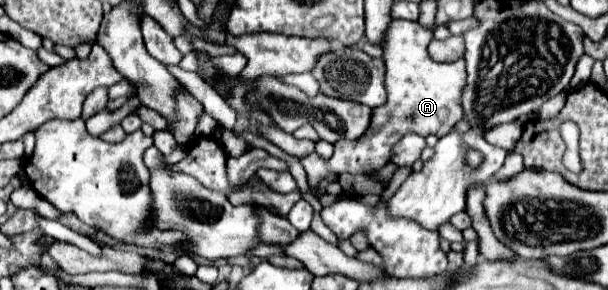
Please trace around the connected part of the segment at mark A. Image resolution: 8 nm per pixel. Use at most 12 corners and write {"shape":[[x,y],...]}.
{"shape":[[393,20],[387,104],[329,162],[301,158],[311,188],[367,174],[403,134],[441,138],[463,118],[465,60],[435,62],[433,31]]}

